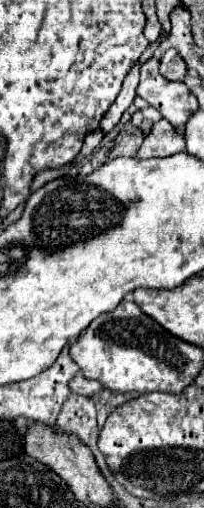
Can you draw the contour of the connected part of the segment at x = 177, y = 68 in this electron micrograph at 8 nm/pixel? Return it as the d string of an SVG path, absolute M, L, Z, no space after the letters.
M168 49L168 51L162 53L162 57L160 57L160 73L162 73L168 81L182 81L182 77L186 75L184 59L182 59L174 49Z

